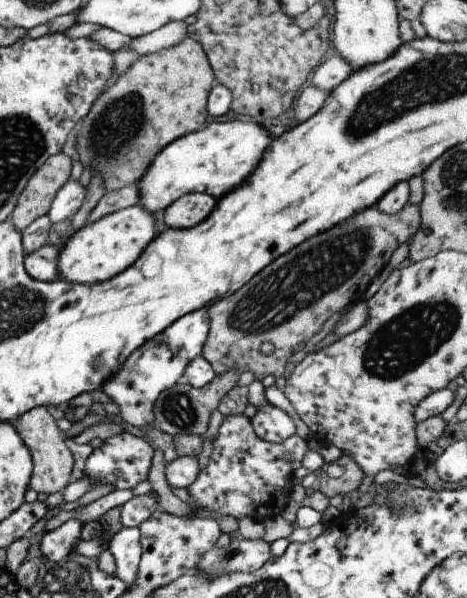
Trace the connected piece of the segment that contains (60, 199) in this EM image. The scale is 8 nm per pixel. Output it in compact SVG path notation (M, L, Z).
M69 179L56 193L56 198L48 210L47 215L52 225L72 218L82 208L86 191L87 187L83 186L80 180Z

